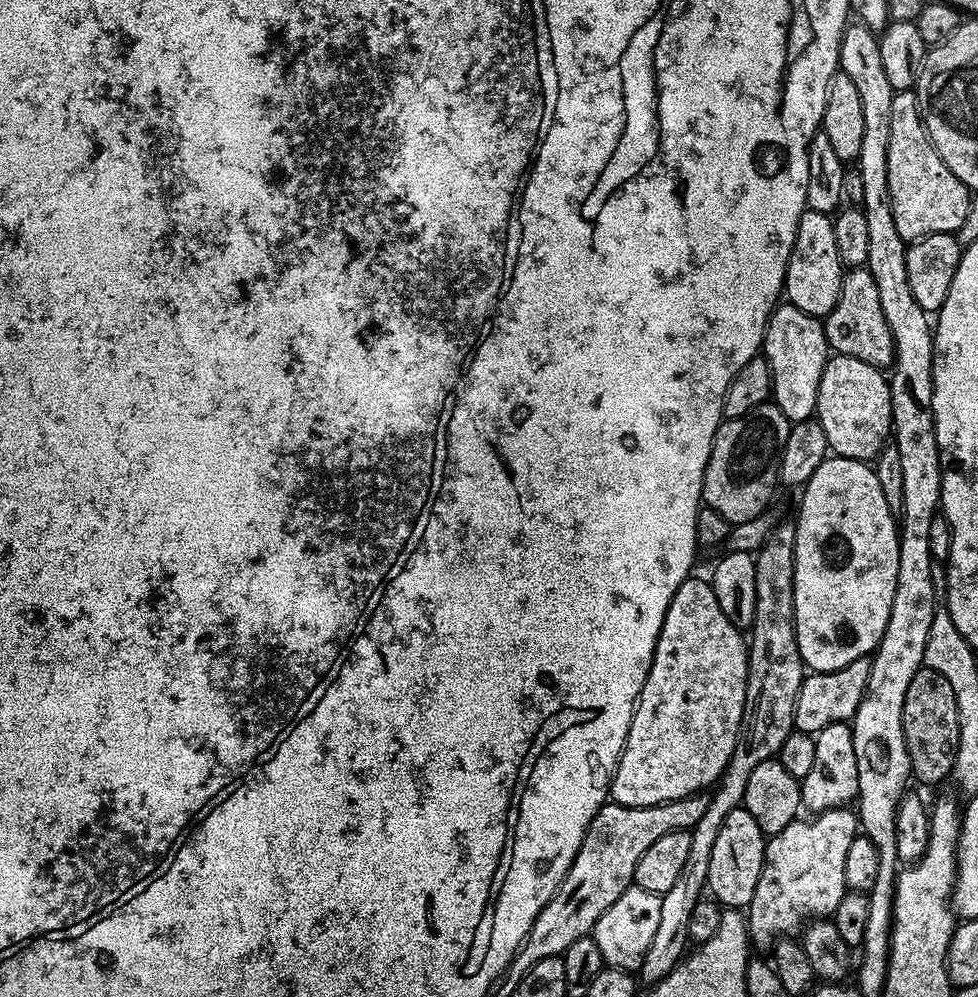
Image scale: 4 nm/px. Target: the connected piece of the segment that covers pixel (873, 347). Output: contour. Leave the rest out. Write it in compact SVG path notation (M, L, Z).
M867 267L853 268L845 275L838 302L834 310L823 317L822 323L828 347L833 353L858 358L881 370L891 369L896 359L894 338L890 334L886 314L882 314L882 306L878 302L878 286L874 286L874 278L868 273Z

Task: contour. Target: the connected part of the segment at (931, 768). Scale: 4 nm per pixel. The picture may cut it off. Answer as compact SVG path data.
M921 666L918 674L910 678L910 686L906 686L906 702L902 706L902 730L911 775L924 784L947 781L958 754L958 706L950 682L946 682L938 670Z

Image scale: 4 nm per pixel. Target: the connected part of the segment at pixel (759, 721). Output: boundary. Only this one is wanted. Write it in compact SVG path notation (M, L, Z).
M791 519L773 527L760 551L755 553L754 570L754 622L750 629L750 643L746 648L746 679L744 681L744 709L738 729L736 745L730 753L727 772L721 775L711 793L706 814L692 827L690 854L674 886L661 895L662 911L658 930L651 939L645 961L638 971L641 981L664 980L676 965L684 959L690 948L690 918L694 906L702 898L710 874L710 854L714 854L714 841L718 830L726 822L730 810L741 807L746 794L746 782L754 774L754 766L773 759L779 753L782 742L794 730L792 718L794 702L806 675L804 659L796 641L796 619L794 618L794 542L796 526Z

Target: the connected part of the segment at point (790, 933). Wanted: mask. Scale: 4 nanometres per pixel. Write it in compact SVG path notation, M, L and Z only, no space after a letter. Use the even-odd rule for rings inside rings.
M845 806L804 819L808 820L794 819L790 826L767 837L762 874L754 886L754 898L746 906L748 934L755 947L771 949L781 938L795 937L809 918L831 917L844 897L846 853L858 835L857 813Z

